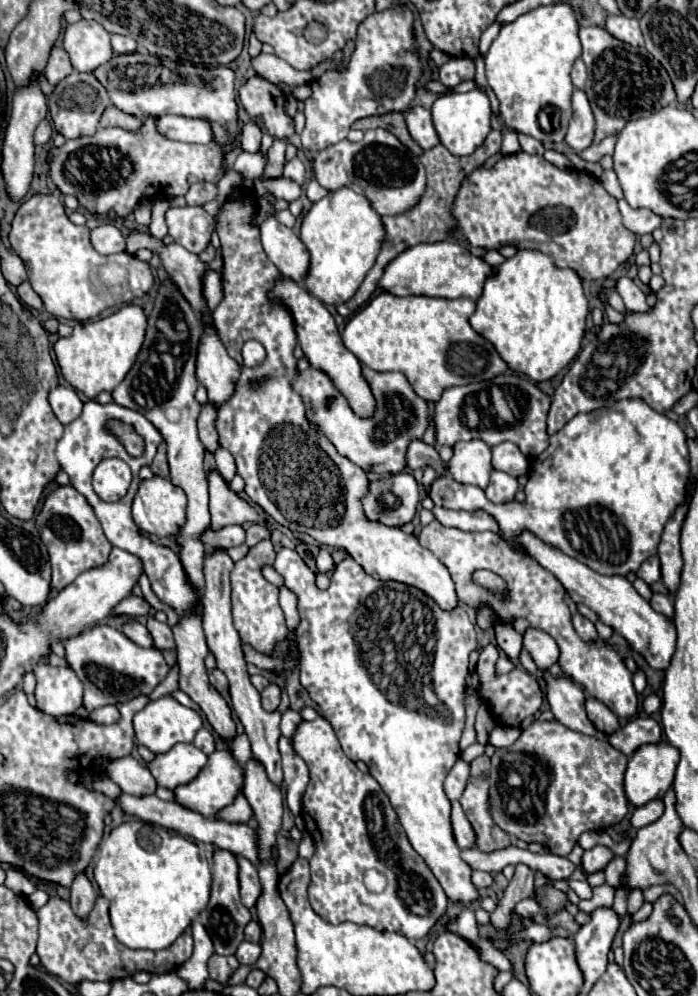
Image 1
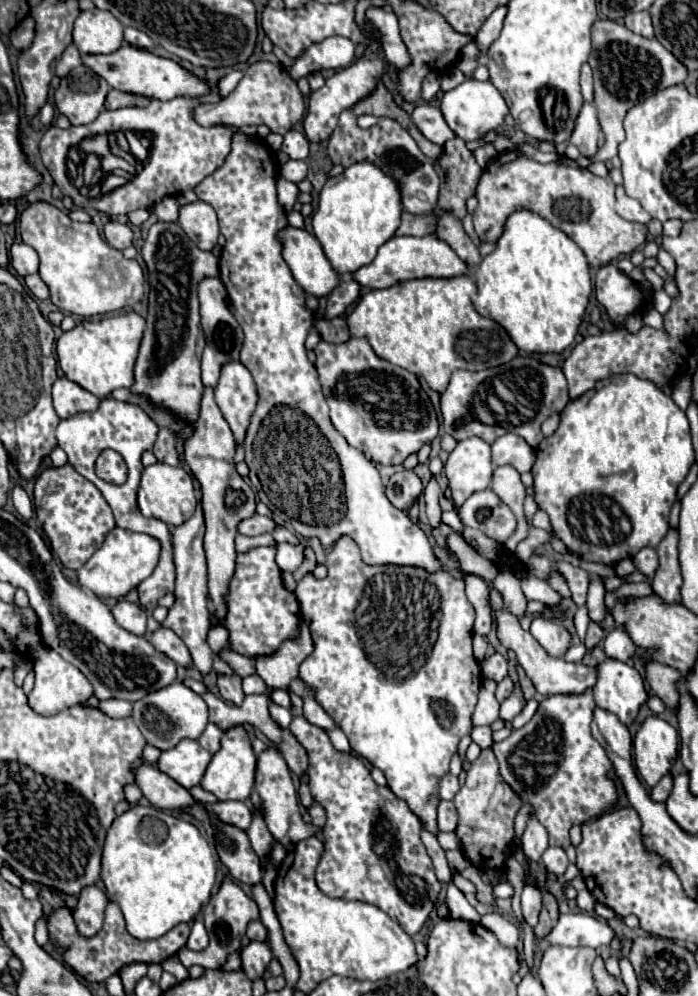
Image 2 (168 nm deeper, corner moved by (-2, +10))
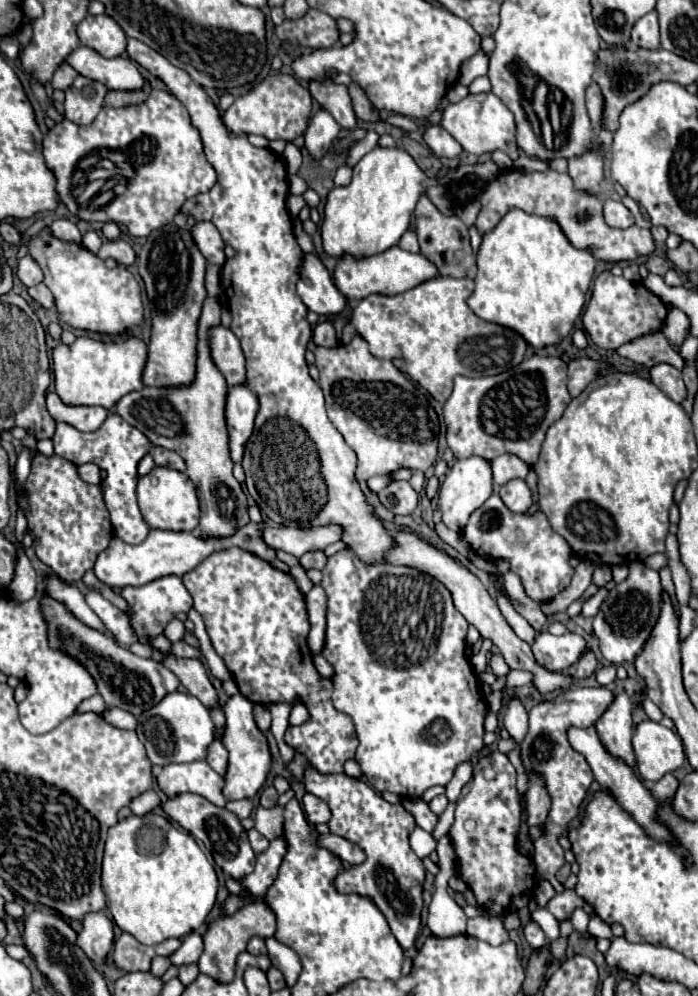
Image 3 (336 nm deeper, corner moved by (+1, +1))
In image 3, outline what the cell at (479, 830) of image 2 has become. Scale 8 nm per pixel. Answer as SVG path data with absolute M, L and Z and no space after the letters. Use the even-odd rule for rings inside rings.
M493 751L477 761L473 767L471 781L461 789L455 809L455 823L449 829L449 837L457 855L459 877L467 883L477 899L477 907L483 911L481 917L467 921L467 935L499 945L509 941L509 933L503 927L503 915L509 911L515 895L525 895L535 887L535 869L529 857L517 851L517 833L521 825L521 801L515 787L515 767L507 755ZM483 771L495 771L495 777L487 781Z

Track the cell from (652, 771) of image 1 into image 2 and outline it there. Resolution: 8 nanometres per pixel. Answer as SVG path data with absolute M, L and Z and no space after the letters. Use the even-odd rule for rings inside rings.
M648 716L634 736L634 766L646 786L656 786L678 756L678 732L660 716Z

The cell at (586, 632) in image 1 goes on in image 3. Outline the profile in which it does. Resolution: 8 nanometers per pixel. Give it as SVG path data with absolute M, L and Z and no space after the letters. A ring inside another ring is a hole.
M587 651L577 663L577 677L587 679L587 677L595 675L595 669L597 669L597 659L595 659L595 655L591 651Z

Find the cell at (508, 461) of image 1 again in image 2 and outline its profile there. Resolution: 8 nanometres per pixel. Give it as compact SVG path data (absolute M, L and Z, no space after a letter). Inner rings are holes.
M504 434L492 444L492 462L496 466L510 464L520 474L530 472L534 464L534 450L518 434Z

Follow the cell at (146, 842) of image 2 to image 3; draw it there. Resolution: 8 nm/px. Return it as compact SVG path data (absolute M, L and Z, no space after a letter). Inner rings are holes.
M149 813L143 817L131 815L109 829L105 843L105 857L102 860L102 888L109 901L109 911L117 927L133 935L139 943L155 945L169 937L185 937L201 927L215 905L217 875L205 853L199 849L195 839L167 817Z

